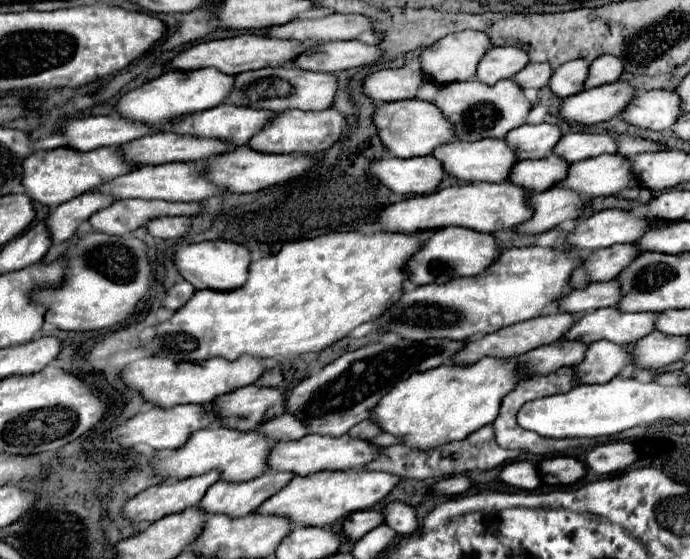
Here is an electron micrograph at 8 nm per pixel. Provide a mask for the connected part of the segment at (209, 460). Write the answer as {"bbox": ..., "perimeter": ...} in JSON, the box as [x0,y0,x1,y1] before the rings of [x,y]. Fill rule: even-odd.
{"bbox":[154,426,274,482],"perimeter":[[[208,426],[200,432],[194,432],[190,440],[176,450],[176,454],[158,458],[154,462],[154,468],[158,474],[162,474],[166,480],[168,478],[186,478],[194,474],[206,474],[214,468],[222,472],[224,480],[236,480],[236,482],[246,482],[252,480],[254,476],[262,476],[262,472],[268,470],[268,456],[274,448],[274,440],[270,440],[262,432],[238,432],[236,428],[226,428],[226,426]]]}

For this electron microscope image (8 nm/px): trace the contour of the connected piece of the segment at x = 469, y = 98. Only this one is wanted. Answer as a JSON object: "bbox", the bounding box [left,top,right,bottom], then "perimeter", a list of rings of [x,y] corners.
{"bbox":[434,80,532,140],"perimeter":[[[500,80],[494,86],[484,82],[452,82],[436,96],[434,104],[444,112],[444,116],[454,124],[456,136],[460,140],[480,140],[480,138],[498,138],[506,136],[512,128],[526,124],[526,118],[532,110],[532,102],[526,100],[522,88],[514,80]]]}

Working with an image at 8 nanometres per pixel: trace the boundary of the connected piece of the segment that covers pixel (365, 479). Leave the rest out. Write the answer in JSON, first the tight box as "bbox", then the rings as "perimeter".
{"bbox":[258,470,400,526],"perimeter":[[[322,470],[310,476],[296,476],[286,488],[282,488],[278,494],[268,498],[258,512],[260,514],[278,514],[290,518],[294,524],[304,526],[332,526],[334,522],[350,516],[358,510],[368,510],[376,506],[380,500],[390,494],[398,482],[400,476],[390,476],[386,472],[366,472],[366,470]]]}

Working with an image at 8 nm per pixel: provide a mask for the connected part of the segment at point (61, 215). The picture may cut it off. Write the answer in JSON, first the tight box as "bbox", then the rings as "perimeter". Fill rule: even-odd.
{"bbox":[46,192,116,244],"perimeter":[[[86,192],[70,202],[60,204],[48,214],[46,220],[50,228],[50,238],[54,240],[54,244],[70,240],[76,234],[76,230],[88,220],[90,214],[100,212],[102,208],[108,208],[114,202],[116,202],[114,196],[106,196],[100,192]]]}

